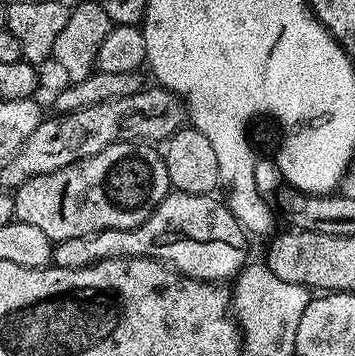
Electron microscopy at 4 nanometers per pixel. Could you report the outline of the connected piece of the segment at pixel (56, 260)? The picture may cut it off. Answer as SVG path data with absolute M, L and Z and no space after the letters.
M170 191L163 198L160 206L153 211L151 218L143 222L137 228L131 230L103 230L83 238L67 238L59 240L53 246L52 267L63 270L79 270L89 264L111 258L127 258L128 256L146 256L152 260L159 260L162 264L182 272L184 276L190 276L196 280L210 282L229 282L236 277L237 273L245 267L245 239L247 233L241 224L231 214L228 203L217 201L216 195L200 196L199 194L187 194L186 192Z

